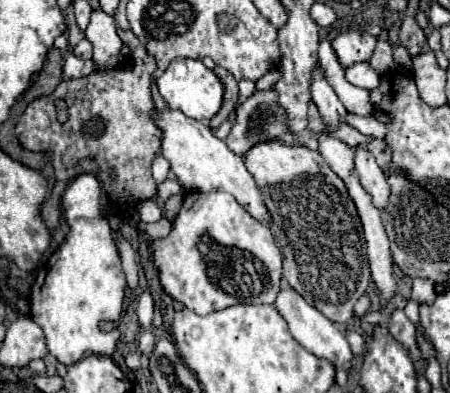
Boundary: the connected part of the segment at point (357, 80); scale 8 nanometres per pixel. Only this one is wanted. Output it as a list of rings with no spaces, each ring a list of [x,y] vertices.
[[[354,63],[346,67],[346,81],[356,87],[372,91],[374,87],[378,87],[378,79],[380,75],[372,69],[370,63]]]

